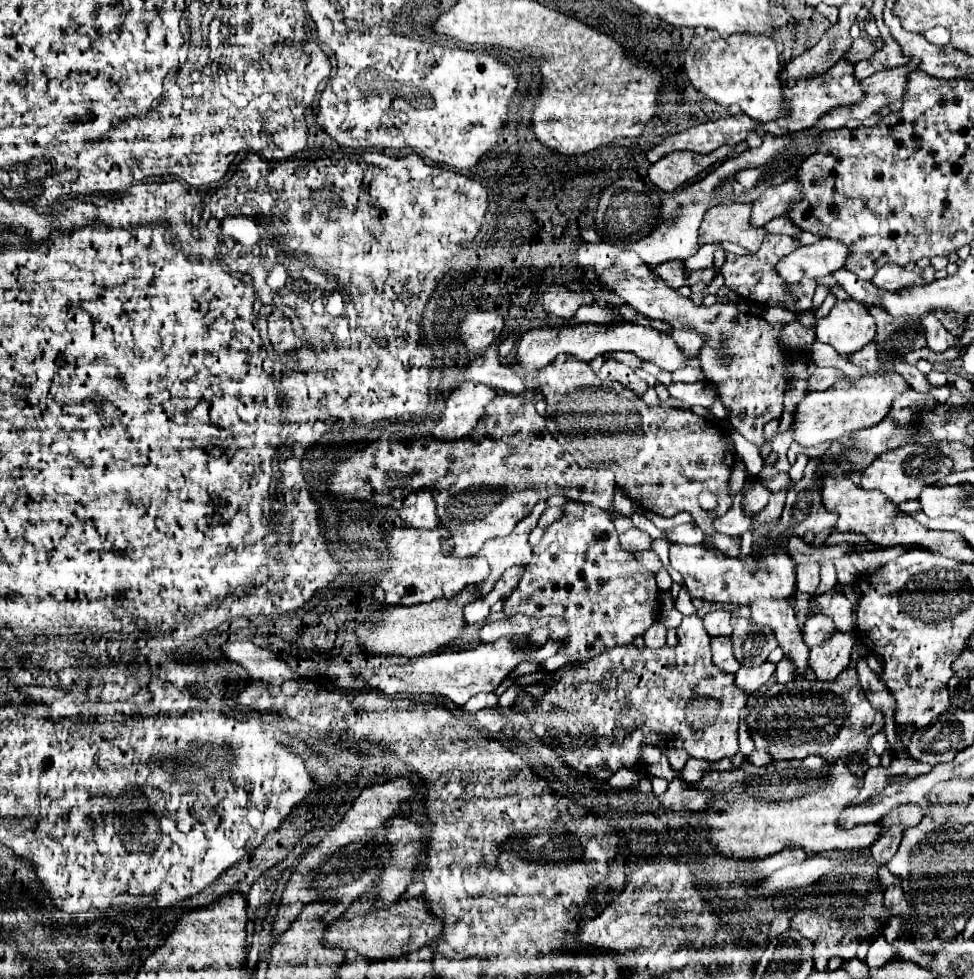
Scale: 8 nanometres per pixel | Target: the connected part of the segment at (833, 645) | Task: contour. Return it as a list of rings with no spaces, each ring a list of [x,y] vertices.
[[[832,634],[822,644],[810,650],[810,668],[818,680],[834,680],[850,662],[850,650],[854,636],[850,634]]]

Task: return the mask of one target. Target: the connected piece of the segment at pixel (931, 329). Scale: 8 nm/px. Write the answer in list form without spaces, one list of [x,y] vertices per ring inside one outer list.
[[[928,314],[922,322],[922,330],[924,330],[924,336],[926,336],[926,346],[934,352],[944,352],[948,350],[950,346],[954,346],[954,336],[942,326],[942,322]]]

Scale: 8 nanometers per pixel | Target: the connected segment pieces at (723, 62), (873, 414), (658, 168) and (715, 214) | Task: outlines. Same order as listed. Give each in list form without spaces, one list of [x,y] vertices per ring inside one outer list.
[[[706,30],[706,34],[700,36],[700,40],[692,40],[692,52],[686,52],[684,58],[684,72],[692,86],[706,94],[708,98],[716,100],[722,106],[740,106],[740,110],[748,116],[752,116],[758,122],[770,122],[778,116],[786,114],[786,106],[782,104],[782,82],[778,78],[780,74],[780,54],[776,48],[776,42],[770,36],[752,36],[752,34],[736,34],[728,40],[720,38],[716,30]]]
[[[896,374],[888,378],[868,376],[868,378],[854,380],[854,382],[844,380],[844,382],[836,382],[830,390],[808,392],[806,398],[794,410],[792,438],[800,446],[808,448],[820,442],[838,440],[842,436],[848,436],[850,432],[856,432],[868,426],[876,426],[878,422],[886,418],[894,396],[906,388],[908,388],[908,382],[900,374]]]
[[[724,150],[714,154],[696,154],[696,152],[672,152],[664,158],[660,158],[656,164],[648,168],[650,180],[664,192],[674,192],[676,188],[684,186],[686,182],[694,180],[698,174],[702,174],[708,166],[716,164],[718,160],[724,160],[732,152],[724,154]]]
[[[716,204],[708,208],[702,220],[700,246],[714,242],[732,242],[748,252],[760,248],[766,236],[764,228],[752,228],[748,224],[750,208],[746,204]]]

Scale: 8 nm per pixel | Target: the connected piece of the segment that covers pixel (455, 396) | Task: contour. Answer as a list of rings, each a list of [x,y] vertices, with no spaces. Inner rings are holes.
[[[466,382],[462,388],[456,388],[450,392],[444,412],[440,418],[434,420],[432,434],[436,438],[462,438],[466,436],[474,426],[476,420],[482,418],[484,406],[496,396],[496,390],[484,384],[472,384]]]

